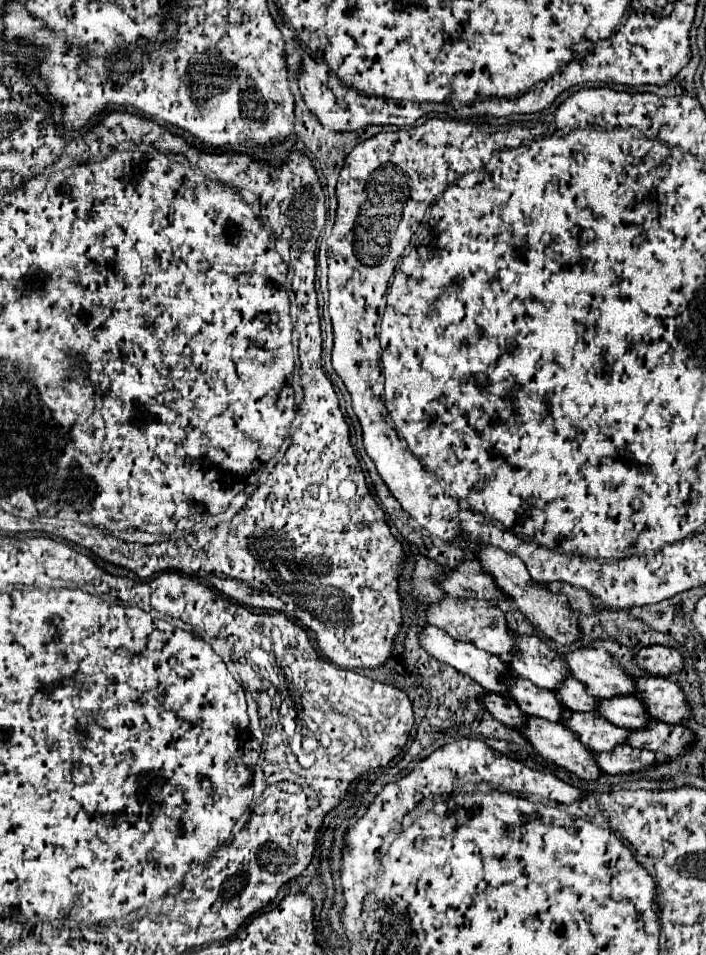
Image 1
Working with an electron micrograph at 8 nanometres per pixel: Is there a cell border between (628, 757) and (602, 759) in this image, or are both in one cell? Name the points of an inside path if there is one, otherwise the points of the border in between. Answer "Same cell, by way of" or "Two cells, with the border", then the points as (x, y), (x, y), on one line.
Same cell, by way of (614, 764)

